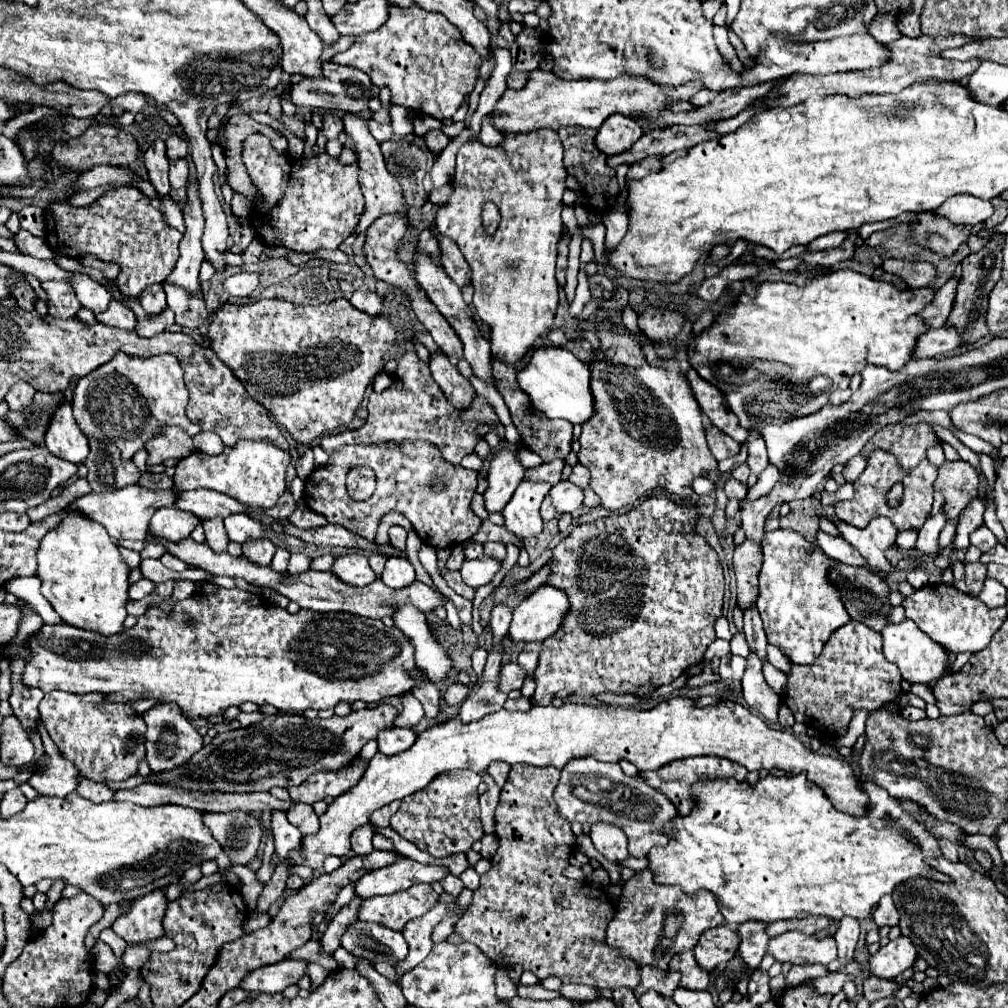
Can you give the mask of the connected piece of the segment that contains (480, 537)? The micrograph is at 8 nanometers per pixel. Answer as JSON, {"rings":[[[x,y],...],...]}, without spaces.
{"rings":[[[488,519],[482,522],[482,525],[478,532],[473,535],[470,539],[464,541],[467,547],[475,542],[480,541],[481,543],[485,542],[502,542],[503,544],[514,544],[519,549],[524,548],[524,541],[513,535],[513,533],[507,531],[503,526],[498,526],[493,524]]]}

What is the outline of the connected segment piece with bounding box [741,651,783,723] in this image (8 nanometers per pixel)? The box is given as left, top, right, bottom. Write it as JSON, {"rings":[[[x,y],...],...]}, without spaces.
{"rings":[[[751,651],[747,657],[747,669],[745,669],[741,683],[743,683],[743,695],[745,695],[747,705],[753,711],[757,711],[765,721],[777,723],[779,721],[779,707],[783,701],[763,679],[761,661],[755,651]]]}

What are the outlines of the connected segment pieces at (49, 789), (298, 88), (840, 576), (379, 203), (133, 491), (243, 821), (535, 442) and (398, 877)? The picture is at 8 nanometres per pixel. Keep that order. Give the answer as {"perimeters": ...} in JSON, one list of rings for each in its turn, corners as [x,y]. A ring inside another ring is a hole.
{"perimeters":[[[[39,720],[37,729],[40,733],[44,751],[49,755],[45,759],[45,767],[35,771],[29,779],[29,785],[39,795],[51,795],[51,797],[67,797],[75,791],[79,783],[79,771],[73,763],[63,759],[59,755],[59,749],[49,736],[44,724]]],[[[333,61],[325,63],[323,79],[303,79],[301,83],[291,85],[287,91],[289,99],[297,107],[327,107],[339,111],[359,113],[369,109],[367,107],[367,93],[365,85],[361,83],[359,71],[353,67],[341,67],[341,77],[335,77]]],[[[829,559],[827,581],[839,591],[843,605],[845,605],[845,609],[853,621],[865,623],[873,631],[883,631],[883,627],[889,623],[887,615],[893,609],[893,605],[889,603],[889,591],[891,589],[889,589],[885,579],[877,577],[873,571],[869,571],[865,567],[853,567],[853,565],[845,565],[837,559]]],[[[341,113],[341,121],[345,125],[345,133],[351,137],[355,151],[357,151],[357,165],[359,165],[359,183],[361,183],[361,191],[365,197],[365,211],[361,215],[360,221],[355,228],[356,235],[365,232],[367,227],[385,213],[407,213],[407,209],[403,207],[403,197],[401,197],[401,185],[397,183],[397,179],[387,171],[381,149],[377,139],[369,133],[369,125],[363,117],[359,115],[351,115],[351,113]]],[[[139,483],[127,485],[117,491],[107,491],[107,493],[89,493],[73,501],[71,507],[87,515],[89,519],[101,523],[111,539],[133,539],[133,541],[145,541],[147,535],[147,523],[151,515],[159,507],[173,507],[177,501],[177,489],[145,489]]],[[[243,811],[207,813],[205,823],[235,865],[247,865],[255,857],[263,827],[253,815]]],[[[495,363],[495,381],[499,383],[499,393],[503,395],[509,411],[511,411],[511,419],[521,435],[523,447],[533,449],[537,455],[541,455],[543,461],[555,461],[561,459],[565,461],[565,457],[571,453],[571,439],[573,439],[573,423],[565,421],[565,419],[549,419],[543,413],[535,411],[531,407],[531,399],[525,391],[521,391],[519,383],[517,383],[517,371],[511,367],[503,367],[503,363]]],[[[399,859],[395,865],[387,865],[375,871],[369,871],[355,883],[355,893],[361,897],[389,895],[401,889],[407,889],[417,883],[433,883],[447,877],[443,865],[423,865],[413,859]]]]}

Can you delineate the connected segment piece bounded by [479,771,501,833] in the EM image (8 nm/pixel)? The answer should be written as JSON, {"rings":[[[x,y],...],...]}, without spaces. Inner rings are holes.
{"rings":[[[483,771],[479,775],[487,783],[487,791],[481,795],[481,821],[483,821],[485,833],[493,833],[493,829],[495,829],[495,815],[493,813],[495,813],[495,807],[499,803],[501,789],[497,787],[497,783],[493,783],[493,779],[487,771]]]}

